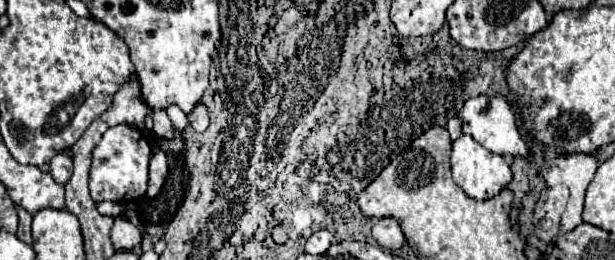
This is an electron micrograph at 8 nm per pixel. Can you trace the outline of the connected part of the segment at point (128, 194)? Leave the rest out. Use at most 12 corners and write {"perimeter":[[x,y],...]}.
{"perimeter":[[114,125],[92,153],[94,201],[136,201],[148,187],[150,145]]}

